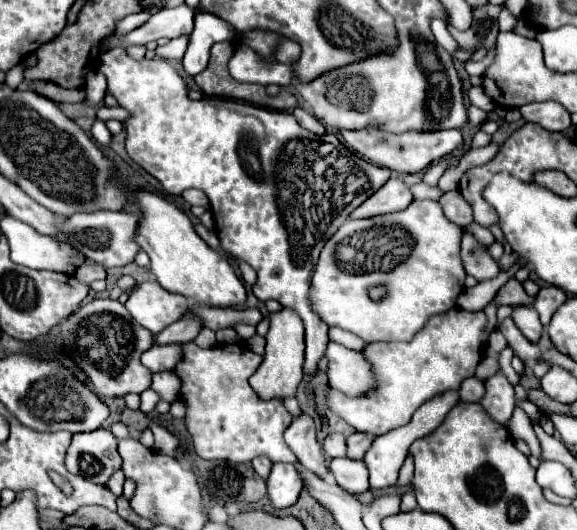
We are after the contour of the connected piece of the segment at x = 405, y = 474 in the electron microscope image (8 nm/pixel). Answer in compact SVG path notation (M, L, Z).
M408 456L406 462L404 462L404 466L402 466L402 470L400 470L400 478L398 478L396 484L398 484L398 486L406 486L406 484L410 484L412 474L414 474L414 462L412 462L412 456Z

